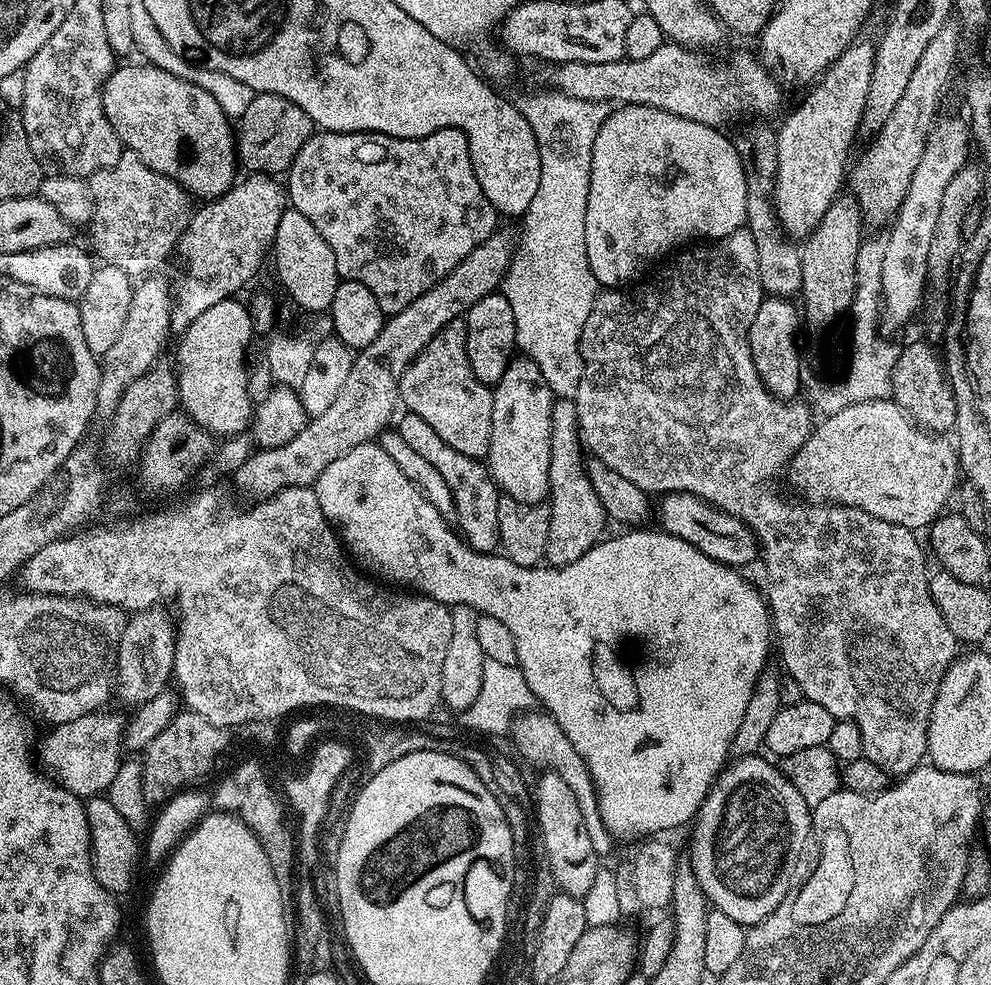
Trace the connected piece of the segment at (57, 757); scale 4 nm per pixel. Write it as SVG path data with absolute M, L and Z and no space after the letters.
M104 710L88 712L82 718L55 725L40 744L40 760L49 768L47 771L56 772L55 779L75 796L91 798L107 793L114 774L120 769L125 725L118 717L106 713Z

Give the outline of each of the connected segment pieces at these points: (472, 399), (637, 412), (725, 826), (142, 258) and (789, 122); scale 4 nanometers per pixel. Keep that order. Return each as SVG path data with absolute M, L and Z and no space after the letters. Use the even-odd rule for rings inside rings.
M463 319L450 322L435 336L418 354L415 362L404 371L400 379L398 400L407 411L418 414L422 422L426 422L458 454L466 454L473 458L484 458L488 455L490 434L492 433L492 388L478 382L474 378L474 370L470 370L470 358L466 354L467 323Z
M741 230L735 236L724 236L720 240L701 245L701 248L692 248L689 252L681 251L681 256L669 268L662 269L653 280L648 280L637 288L604 290L597 295L590 310L590 318L586 318L586 326L580 335L580 357L584 363L584 372L580 376L574 397L583 447L595 459L606 462L610 470L622 474L626 482L634 482L634 486L646 493L688 492L699 500L707 500L714 508L720 508L724 512L737 512L740 519L753 530L761 530L760 528L767 526L768 520L776 520L776 540L780 543L779 551L784 553L784 576L780 576L776 592L766 592L766 599L770 605L775 639L780 639L780 656L784 659L785 668L783 671L792 676L798 686L802 686L805 700L813 700L818 706L826 706L826 710L830 710L830 714L837 720L850 720L858 726L864 747L863 759L879 765L889 777L903 778L915 768L921 767L925 759L928 751L928 719L932 713L932 703L936 701L936 683L944 677L944 670L957 659L957 638L950 626L946 626L946 618L942 618L932 591L928 588L930 572L924 569L924 552L916 541L917 533L913 529L874 518L857 508L847 508L845 504L799 504L796 500L779 496L772 489L772 479L783 470L784 463L791 461L800 448L808 443L814 427L813 409L807 403L804 405L800 398L773 396L760 381L752 361L748 341L750 322L754 322L754 314L758 314L758 306L766 298L758 270L758 246L752 233Z
M741 755L732 769L729 767L717 776L695 817L696 837L692 840L690 852L693 872L708 904L745 926L761 924L767 916L772 916L782 898L793 891L792 875L796 872L796 859L804 843L810 840L812 831L812 814L802 794L794 790L792 783L771 759L763 760L761 756Z
M124 150L121 151L118 162L114 166L103 168L87 177L86 183L92 191L94 214L90 231L92 231L92 244L96 247L95 255L103 263L118 266L133 278L152 274L155 268L160 268L168 260L171 252L177 251L182 234L188 229L194 211L193 197L189 196L177 180L170 176L163 176L152 172L138 158L138 154Z
M853 42L840 57L833 61L819 77L816 89L789 114L784 125L779 125L776 141L778 142L778 166L774 181L774 203L776 219L789 237L804 238L824 217L826 210L841 195L840 183L844 180L844 163L848 160L848 151L852 148L852 139L861 129L860 119L870 94L870 82L876 65L876 50L870 43Z

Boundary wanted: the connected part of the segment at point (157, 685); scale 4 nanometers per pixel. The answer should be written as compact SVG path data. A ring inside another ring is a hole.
M159 609L133 613L126 621L117 652L117 674L114 690L126 704L139 706L169 687L173 679L175 625L160 618Z

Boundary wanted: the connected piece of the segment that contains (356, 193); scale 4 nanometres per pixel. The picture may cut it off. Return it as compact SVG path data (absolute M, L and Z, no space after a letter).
M439 128L437 132L432 132L429 136L415 138L386 136L382 132L329 132L324 130L312 135L306 142L306 146L298 150L292 167L286 173L286 179L288 179L288 184L286 180L286 196L291 207L304 214L313 223L314 229L318 230L318 234L325 239L326 245L330 246L334 254L334 262L337 264L339 279L353 280L366 286L366 290L370 290L370 294L374 296L378 306L386 314L406 310L406 306L410 306L414 298L426 294L426 290L430 290L439 280L446 278L446 274L450 274L454 266L458 266L479 244L486 242L486 238L490 238L498 228L496 224L498 213L495 206L486 198L478 182L472 165L468 138L462 130L457 128Z

